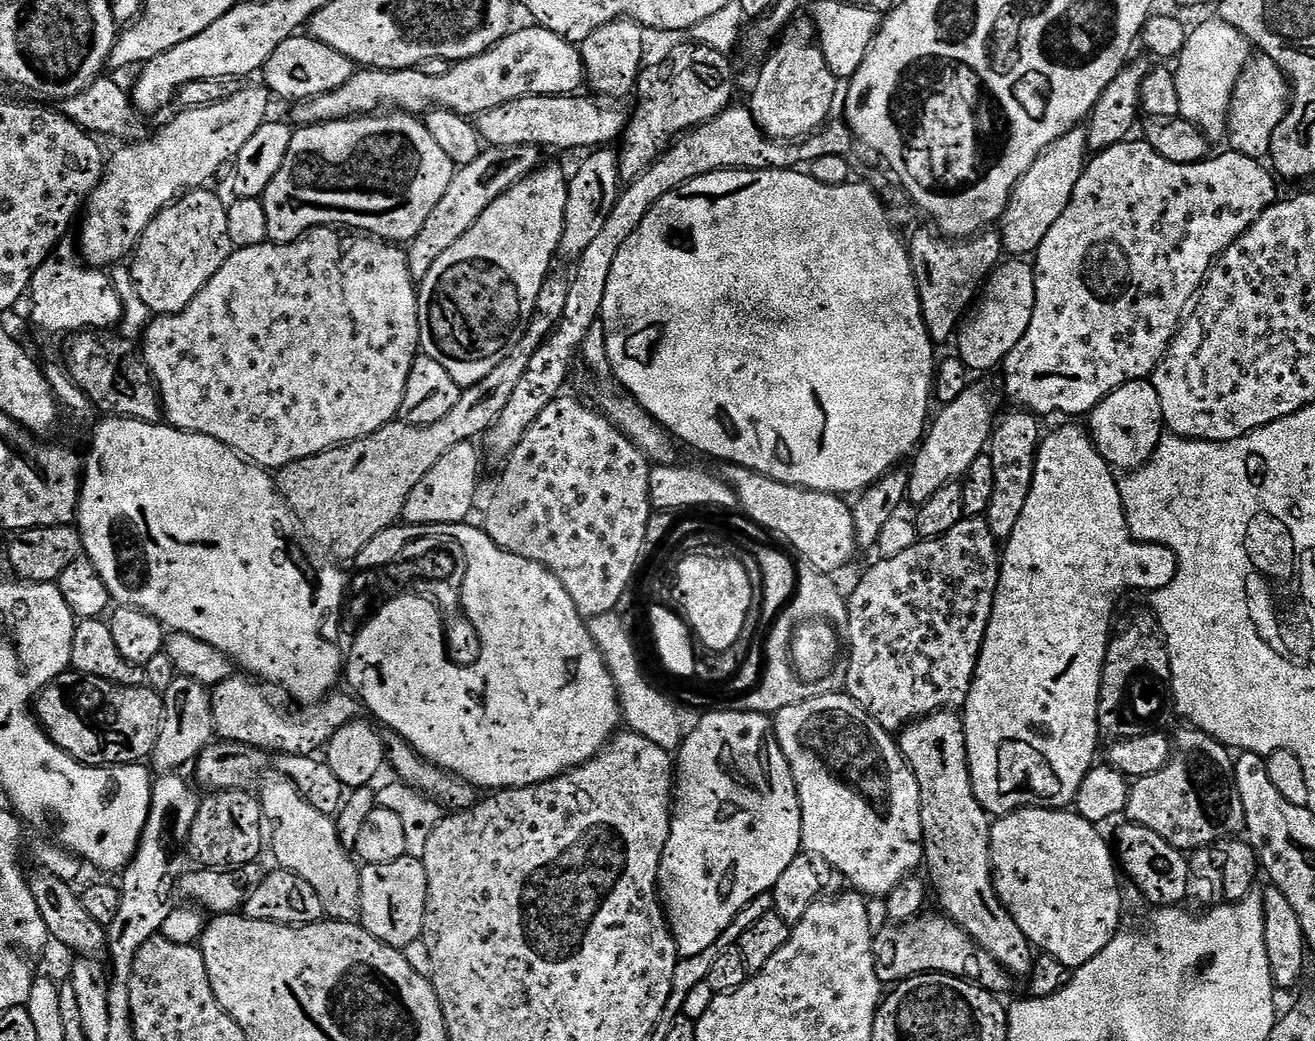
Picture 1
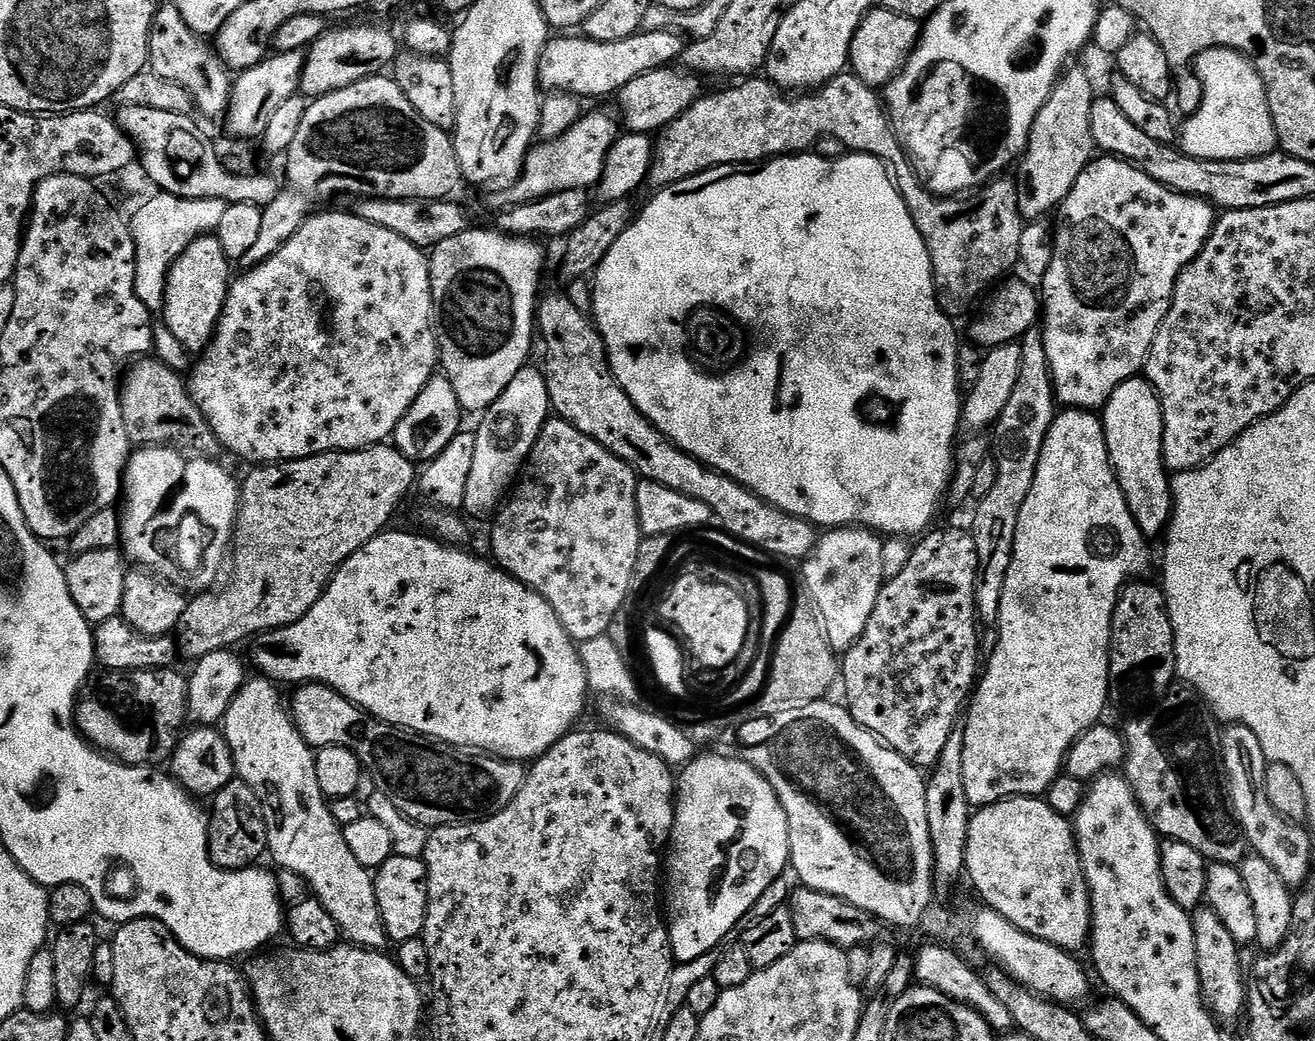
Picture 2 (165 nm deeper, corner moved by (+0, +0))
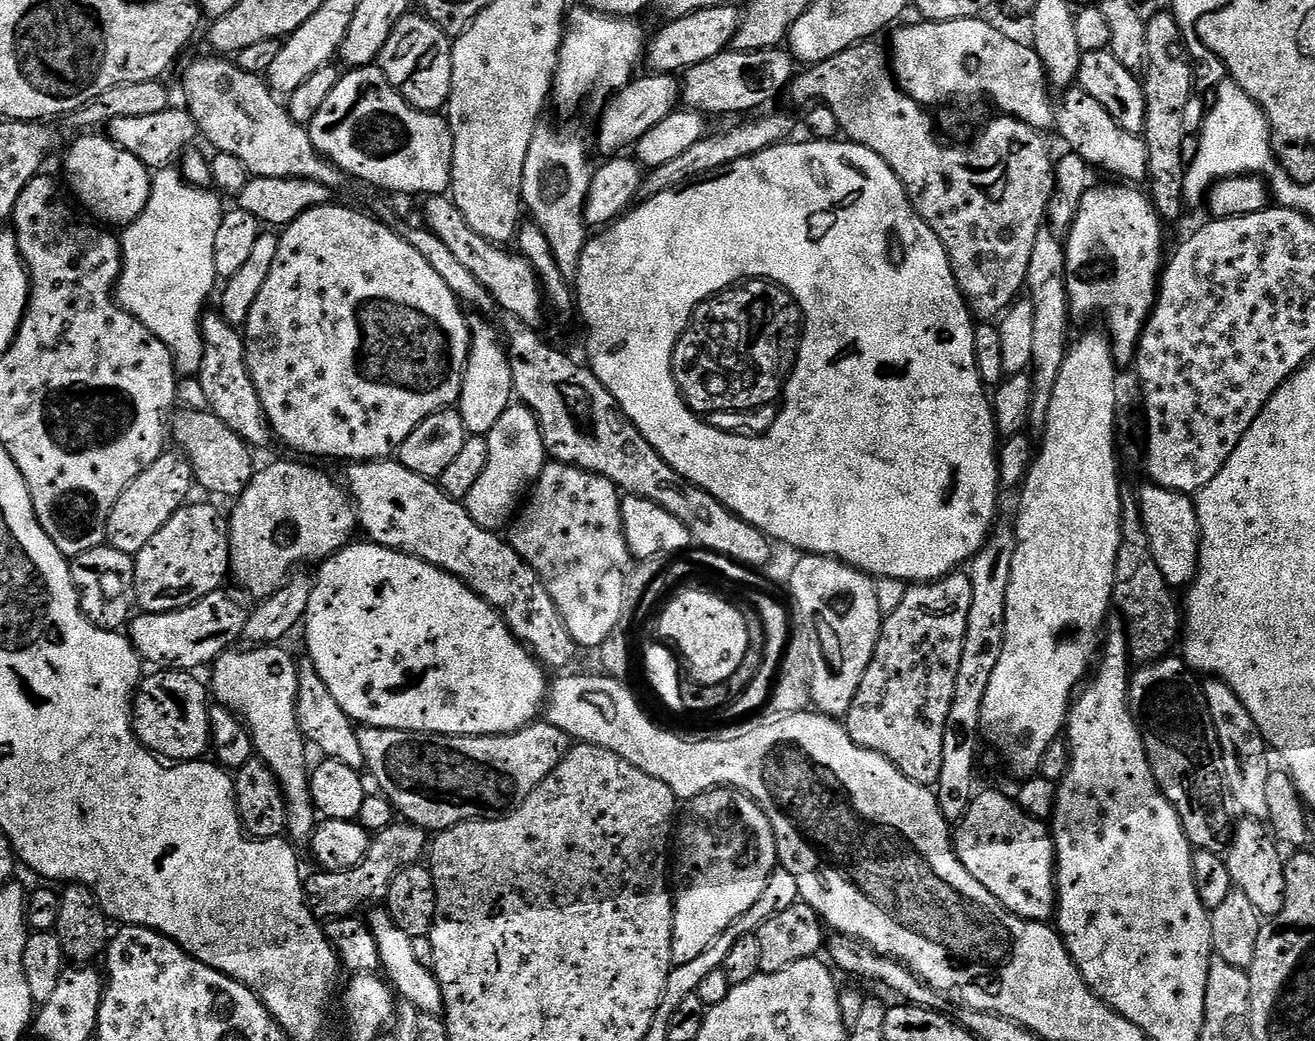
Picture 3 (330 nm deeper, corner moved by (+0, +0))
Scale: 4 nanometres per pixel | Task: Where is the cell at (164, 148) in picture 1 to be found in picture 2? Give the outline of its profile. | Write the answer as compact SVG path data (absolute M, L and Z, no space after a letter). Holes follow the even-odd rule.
M285 52L269 55L258 66L239 73L232 85L232 98L228 101L226 121L229 130L244 140L263 137L266 125L278 111L278 106L282 106L286 98L297 95L305 63L304 52Z

